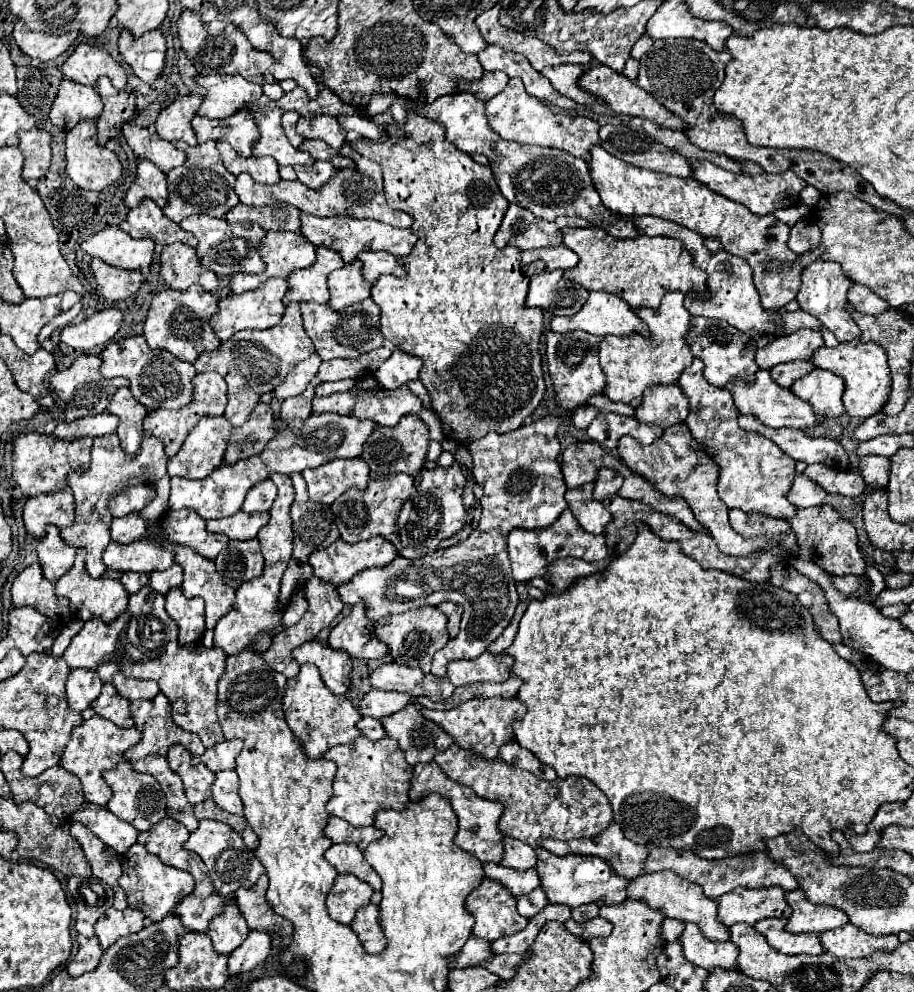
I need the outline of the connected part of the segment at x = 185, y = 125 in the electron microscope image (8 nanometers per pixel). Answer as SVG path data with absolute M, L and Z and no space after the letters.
M188 95L176 99L172 105L162 109L156 119L158 135L166 141L186 141L188 145L198 145L190 121L200 105L202 105L200 95Z

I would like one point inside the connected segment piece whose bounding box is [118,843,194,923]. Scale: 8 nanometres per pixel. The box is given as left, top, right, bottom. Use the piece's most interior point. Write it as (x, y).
(154, 888)

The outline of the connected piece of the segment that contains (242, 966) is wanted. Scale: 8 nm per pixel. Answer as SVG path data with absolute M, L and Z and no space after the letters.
M252 931L242 947L232 951L230 961L228 961L228 971L230 975L240 975L252 971L258 963L262 963L270 953L270 935Z

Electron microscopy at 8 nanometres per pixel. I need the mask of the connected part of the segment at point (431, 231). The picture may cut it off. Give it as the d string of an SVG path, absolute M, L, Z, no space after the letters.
M410 113L408 121L404 125L398 125L398 127L404 129L410 137L398 139L398 137L390 137L388 135L388 141L382 141L382 143L370 141L370 139L356 139L356 141L350 143L362 157L372 159L372 161L376 161L382 167L382 171L384 171L386 201L394 209L400 209L400 211L404 211L404 213L414 217L412 231L418 235L418 243L414 245L412 253L402 259L402 265L408 271L408 275L402 277L402 279L400 277L392 277L392 275L382 275L374 283L374 287L372 287L372 301L380 307L380 331L382 331L382 335L388 341L392 341L400 351L416 355L416 357L420 357L424 361L424 367L420 371L420 381L422 381L422 385L426 387L426 391L430 395L434 411L442 419L442 429L444 429L446 439L454 439L456 443L468 445L472 441L482 439L490 431L508 433L508 431L514 431L514 429L522 427L526 417L532 415L532 411L540 405L540 401L544 397L546 387L544 387L544 375L542 375L542 357L540 357L540 335L544 333L544 323L542 323L544 315L542 315L542 309L538 309L538 307L526 307L528 281L530 281L532 275L536 275L536 273L540 273L544 269L544 263L542 261L534 261L532 273L524 273L524 267L520 265L520 249L516 249L516 247L498 249L494 245L494 235L496 235L496 231L498 231L498 227L502 223L502 217L504 217L506 207L508 207L508 201L502 197L490 167L482 167L482 165L474 163L472 157L468 153L460 151L454 143L450 143L446 139L440 139L440 123L436 123L436 121L430 121L430 119L424 119L420 115Z

